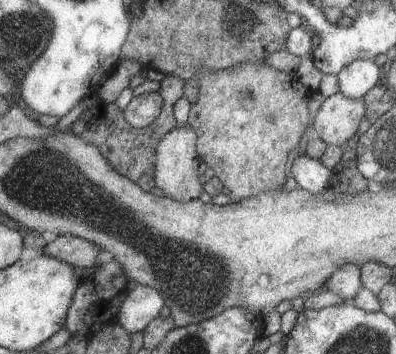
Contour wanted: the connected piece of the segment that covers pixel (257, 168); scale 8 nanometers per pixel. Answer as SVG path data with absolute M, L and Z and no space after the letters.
M242 62L236 68L216 72L200 82L200 96L198 102L190 106L188 126L192 126L200 138L198 154L202 164L212 168L214 176L226 184L232 192L232 202L250 200L266 192L280 192L284 188L290 152L300 146L300 138L310 120L308 102L312 94L314 86L304 84L298 74L254 62Z

